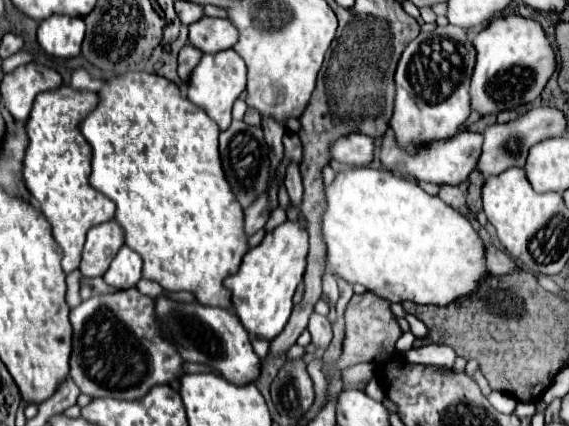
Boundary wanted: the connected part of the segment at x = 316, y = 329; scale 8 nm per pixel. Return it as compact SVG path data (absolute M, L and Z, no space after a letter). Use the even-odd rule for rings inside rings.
M313 313L311 319L309 319L309 327L307 327L307 329L309 329L311 337L313 337L311 343L313 343L317 349L327 349L327 347L329 347L333 333L331 333L331 323L329 323L327 317Z

